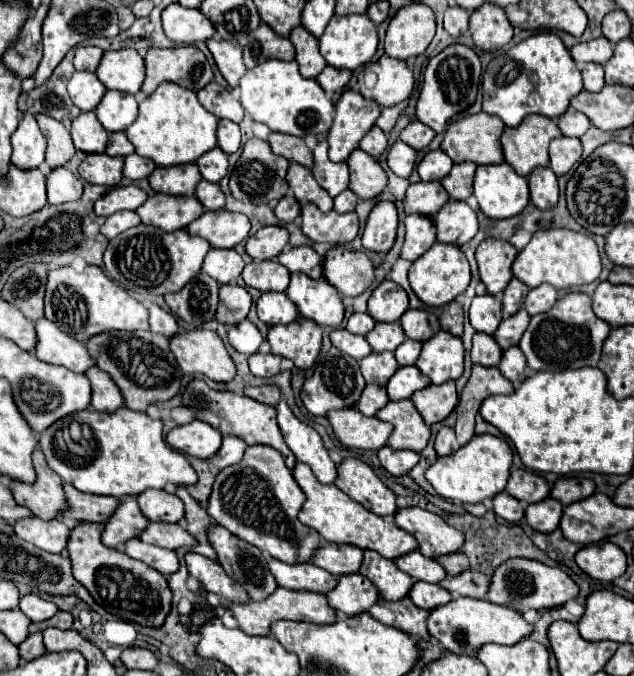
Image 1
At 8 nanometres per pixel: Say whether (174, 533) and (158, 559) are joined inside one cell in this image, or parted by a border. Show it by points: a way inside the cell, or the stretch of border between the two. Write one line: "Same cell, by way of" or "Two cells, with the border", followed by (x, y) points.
Two cells, with the border (139, 537), (139, 539), (142, 542), (153, 544), (154, 546), (161, 546), (162, 548), (175, 551)

